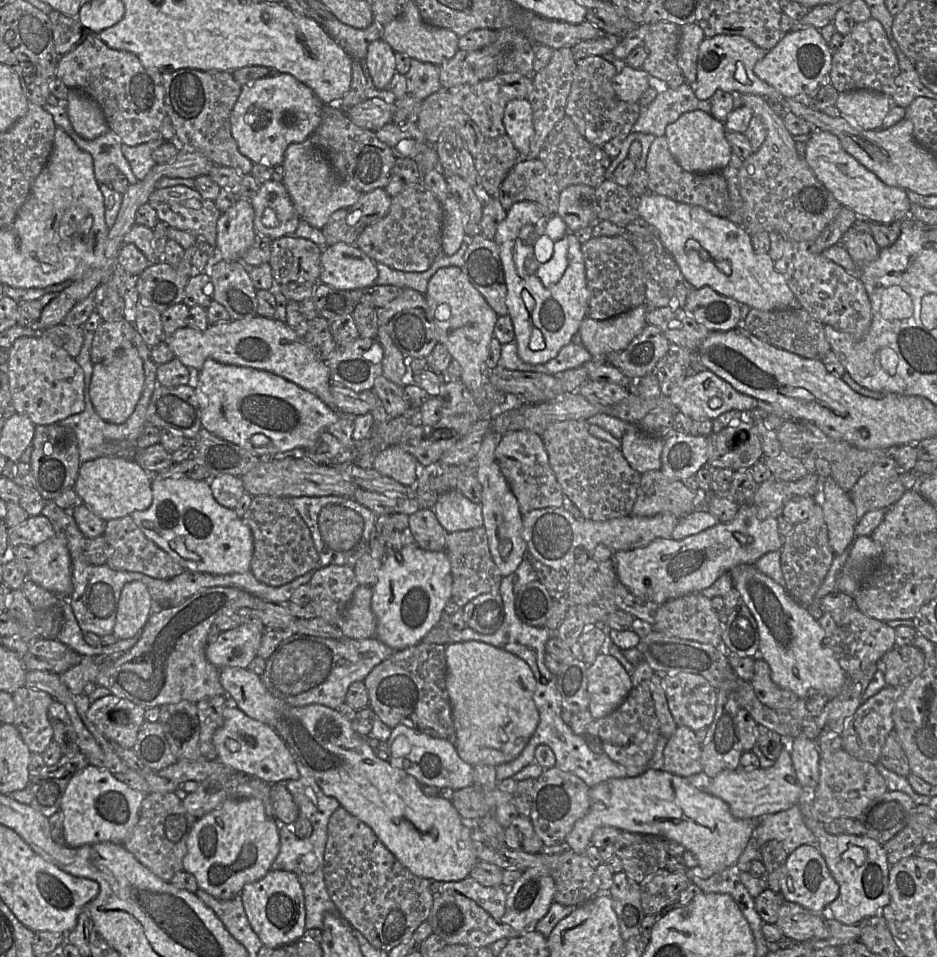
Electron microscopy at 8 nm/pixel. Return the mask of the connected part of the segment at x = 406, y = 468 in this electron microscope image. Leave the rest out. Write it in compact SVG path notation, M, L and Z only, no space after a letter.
M398 445L380 452L374 460L373 469L407 487L412 487L418 478L418 461Z

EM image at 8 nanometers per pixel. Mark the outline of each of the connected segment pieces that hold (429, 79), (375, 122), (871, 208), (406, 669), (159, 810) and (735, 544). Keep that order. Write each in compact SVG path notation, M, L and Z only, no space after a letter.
M412 59L410 70L398 83L409 95L424 100L442 88L439 73L440 65Z
M369 98L344 111L354 124L375 132L393 121L395 105L392 101Z
M817 128L809 135L803 154L804 160L817 179L842 205L851 209L859 218L890 224L908 217L911 202L905 189L884 184L842 146L837 136Z
M420 642L395 651L364 679L369 707L391 729L397 725L415 728L431 737L454 744L455 727L446 686L446 645Z
M148 793L142 800L137 824L122 844L142 865L167 882L184 869L187 840L197 820L185 809L181 799L175 793Z
M752 503L740 506L730 522L719 522L681 540L657 538L642 548L616 551L612 559L619 582L634 595L661 605L671 599L702 591L738 565L754 564L768 552L781 551L783 541L776 516L759 518L758 508Z

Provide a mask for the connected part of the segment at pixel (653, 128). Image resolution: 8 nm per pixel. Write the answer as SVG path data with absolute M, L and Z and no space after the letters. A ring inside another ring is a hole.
M684 83L677 89L662 86L655 100L642 108L633 132L664 136L666 127L677 121L679 117L691 111L703 111L710 114L710 100L696 97L693 87Z

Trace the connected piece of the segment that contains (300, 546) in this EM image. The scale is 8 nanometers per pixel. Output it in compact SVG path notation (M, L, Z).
M267 495L253 496L248 511L241 519L253 535L254 550L250 572L260 582L279 587L320 567L311 532L288 499Z

